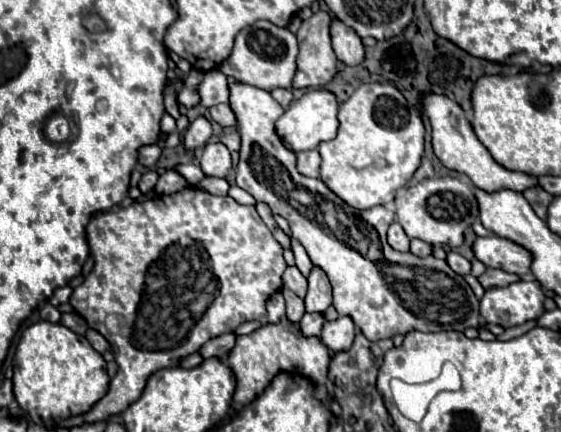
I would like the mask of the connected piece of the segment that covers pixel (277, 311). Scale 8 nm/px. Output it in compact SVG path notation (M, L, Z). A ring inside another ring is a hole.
M276 291L276 293L268 299L268 321L278 323L284 315L286 315L284 295L282 295L282 291Z

